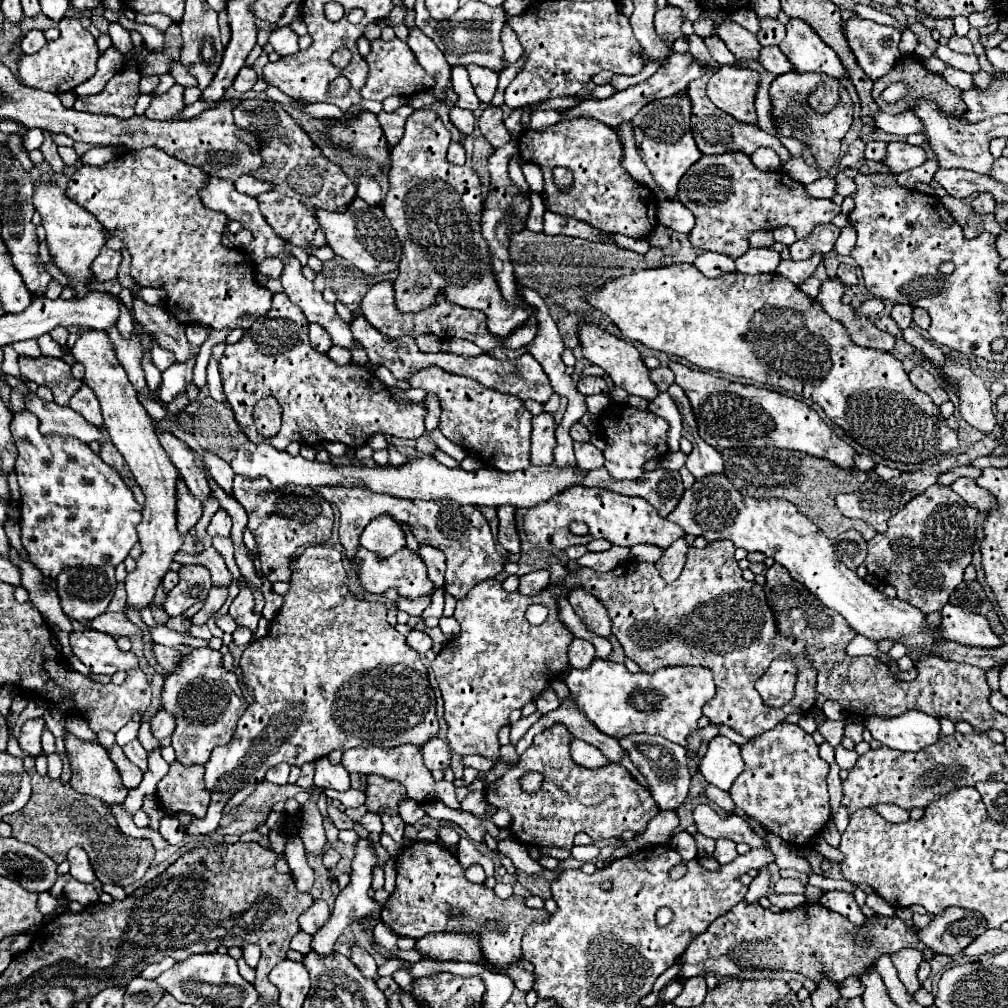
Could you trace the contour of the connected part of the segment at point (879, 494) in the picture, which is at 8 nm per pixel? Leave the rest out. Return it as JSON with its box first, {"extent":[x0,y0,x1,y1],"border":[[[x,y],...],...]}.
{"extent":[836,436,1000,532],"border":[[[984,436],[984,438],[982,438],[980,442],[976,442],[968,452],[958,454],[958,456],[950,456],[950,458],[942,460],[940,464],[930,466],[930,468],[926,468],[926,470],[918,470],[918,472],[912,472],[912,474],[900,474],[900,476],[896,476],[896,478],[890,478],[890,480],[882,480],[882,478],[872,480],[872,478],[868,478],[868,480],[860,486],[860,490],[856,490],[856,492],[852,492],[852,494],[838,494],[838,496],[836,496],[836,504],[838,504],[838,508],[840,508],[840,512],[842,512],[844,516],[848,516],[848,518],[860,518],[860,520],[872,524],[878,532],[884,532],[884,530],[886,530],[886,522],[890,520],[890,516],[896,514],[896,512],[900,512],[914,496],[918,496],[920,492],[924,492],[926,488],[930,488],[932,484],[936,484],[936,480],[938,480],[940,474],[944,474],[944,472],[948,472],[948,470],[952,470],[952,468],[956,468],[956,466],[964,466],[964,464],[968,464],[970,460],[974,460],[974,458],[978,458],[978,456],[988,456],[988,454],[992,454],[994,448],[998,448],[998,446],[1000,446],[1000,440],[996,440],[996,438],[992,438],[992,436]]]}

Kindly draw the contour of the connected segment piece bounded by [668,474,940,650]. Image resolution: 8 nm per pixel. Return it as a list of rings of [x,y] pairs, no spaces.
[[[708,474],[696,480],[696,488],[684,490],[682,500],[668,516],[668,520],[682,526],[686,534],[702,536],[708,542],[730,540],[736,548],[744,548],[746,552],[762,552],[764,556],[774,558],[774,562],[788,568],[794,580],[804,584],[828,608],[840,612],[846,622],[868,640],[880,642],[892,638],[912,650],[920,650],[934,642],[932,634],[940,636],[938,628],[926,628],[926,616],[914,606],[880,594],[874,586],[860,580],[854,570],[848,570],[836,558],[832,540],[788,500],[756,500],[742,496],[724,474]]]

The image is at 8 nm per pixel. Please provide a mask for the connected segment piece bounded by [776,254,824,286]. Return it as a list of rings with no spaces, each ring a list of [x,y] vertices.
[[[816,254],[812,258],[804,261],[793,261],[792,265],[785,265],[785,262],[779,263],[776,272],[788,280],[792,280],[796,286],[800,286],[806,278],[812,276],[812,272],[816,270],[816,266],[822,262],[822,254]]]

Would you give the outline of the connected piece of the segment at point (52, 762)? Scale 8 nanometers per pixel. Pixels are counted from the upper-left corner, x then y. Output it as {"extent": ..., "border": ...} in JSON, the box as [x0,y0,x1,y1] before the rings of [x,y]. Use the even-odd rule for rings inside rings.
{"extent":[48,754,63,779],"border":[[[48,754],[48,778],[57,779],[63,771],[63,762],[59,755]]]}

